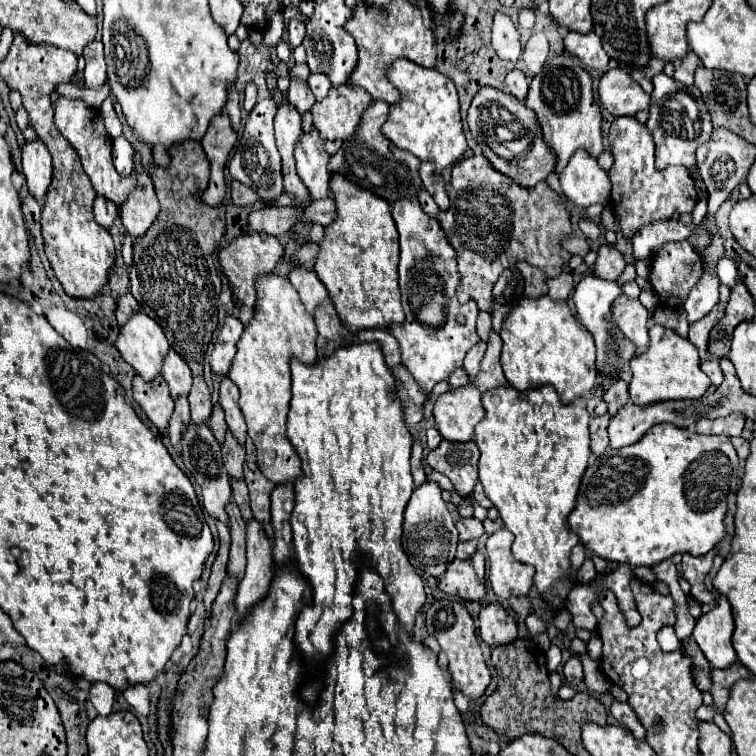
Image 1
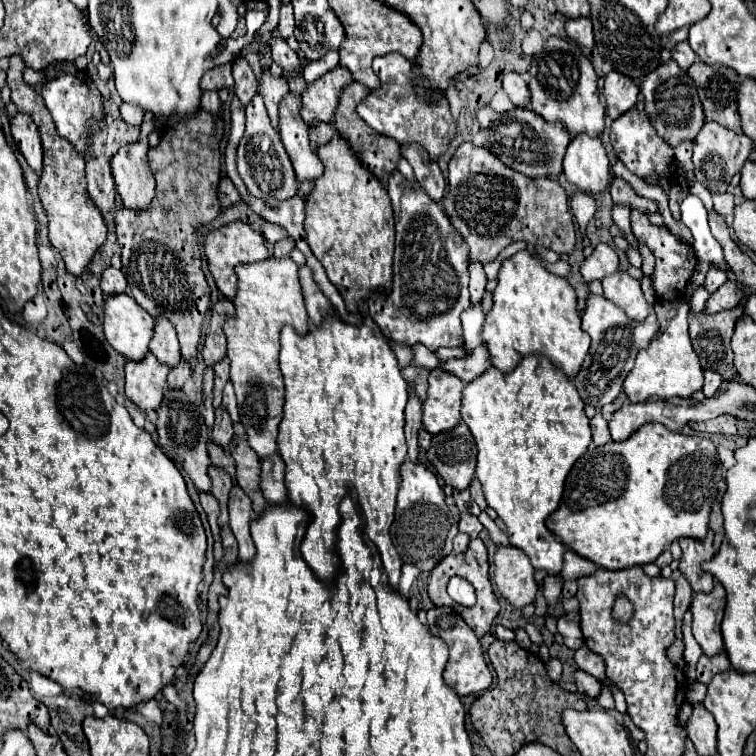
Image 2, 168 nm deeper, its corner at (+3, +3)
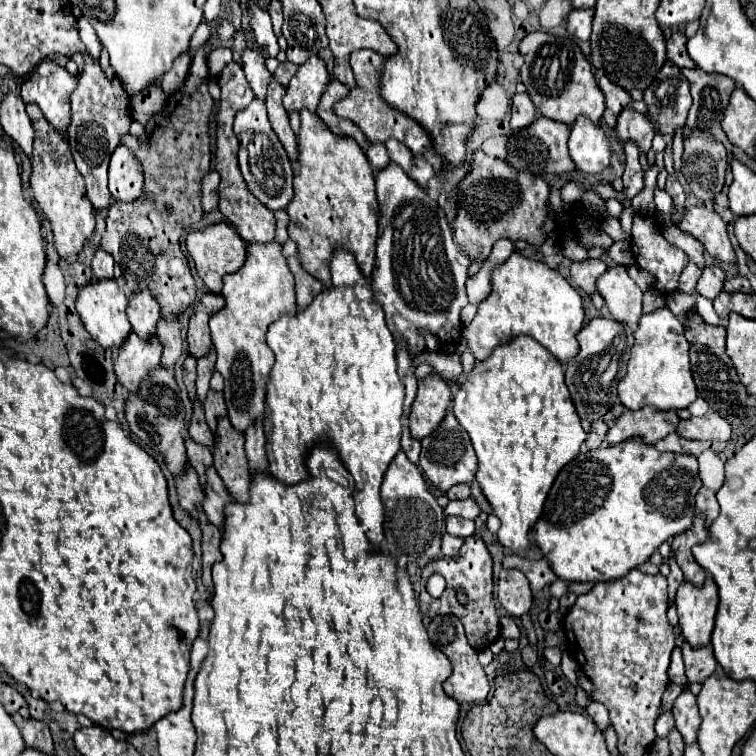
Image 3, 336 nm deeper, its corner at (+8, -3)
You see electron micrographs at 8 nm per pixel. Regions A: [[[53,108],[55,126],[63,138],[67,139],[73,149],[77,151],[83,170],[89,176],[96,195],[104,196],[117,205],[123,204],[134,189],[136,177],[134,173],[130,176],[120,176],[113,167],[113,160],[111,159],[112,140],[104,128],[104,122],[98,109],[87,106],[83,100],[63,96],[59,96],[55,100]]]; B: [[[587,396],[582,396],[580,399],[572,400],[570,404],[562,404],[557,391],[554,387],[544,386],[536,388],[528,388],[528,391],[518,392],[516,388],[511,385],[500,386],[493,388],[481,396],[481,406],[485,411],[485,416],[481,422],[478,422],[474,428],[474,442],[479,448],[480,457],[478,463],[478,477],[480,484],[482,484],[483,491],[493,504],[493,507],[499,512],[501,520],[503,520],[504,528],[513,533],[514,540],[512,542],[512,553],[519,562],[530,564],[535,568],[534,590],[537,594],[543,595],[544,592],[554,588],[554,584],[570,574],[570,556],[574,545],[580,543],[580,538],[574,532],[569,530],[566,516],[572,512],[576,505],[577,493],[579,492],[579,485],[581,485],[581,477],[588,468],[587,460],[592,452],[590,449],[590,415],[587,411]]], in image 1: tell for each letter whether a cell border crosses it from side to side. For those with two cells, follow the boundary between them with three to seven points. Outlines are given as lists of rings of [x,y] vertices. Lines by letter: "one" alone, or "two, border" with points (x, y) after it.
A: one
B: one

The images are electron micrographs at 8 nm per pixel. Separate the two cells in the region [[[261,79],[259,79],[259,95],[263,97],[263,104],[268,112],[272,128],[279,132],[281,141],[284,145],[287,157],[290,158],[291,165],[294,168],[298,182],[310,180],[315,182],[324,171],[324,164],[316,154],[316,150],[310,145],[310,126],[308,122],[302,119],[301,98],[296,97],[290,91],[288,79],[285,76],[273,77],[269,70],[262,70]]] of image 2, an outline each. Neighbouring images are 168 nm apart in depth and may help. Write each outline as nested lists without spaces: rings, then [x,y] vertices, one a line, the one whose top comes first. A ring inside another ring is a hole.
[[[262,70],[259,79],[259,95],[263,97],[263,104],[268,112],[272,128],[279,132],[279,107],[285,96],[290,93],[288,79],[285,76],[273,77],[269,70]]]
[[[290,92],[279,107],[279,135],[290,158],[298,182],[315,182],[324,171],[324,164],[310,145],[310,126],[302,119],[301,98]]]

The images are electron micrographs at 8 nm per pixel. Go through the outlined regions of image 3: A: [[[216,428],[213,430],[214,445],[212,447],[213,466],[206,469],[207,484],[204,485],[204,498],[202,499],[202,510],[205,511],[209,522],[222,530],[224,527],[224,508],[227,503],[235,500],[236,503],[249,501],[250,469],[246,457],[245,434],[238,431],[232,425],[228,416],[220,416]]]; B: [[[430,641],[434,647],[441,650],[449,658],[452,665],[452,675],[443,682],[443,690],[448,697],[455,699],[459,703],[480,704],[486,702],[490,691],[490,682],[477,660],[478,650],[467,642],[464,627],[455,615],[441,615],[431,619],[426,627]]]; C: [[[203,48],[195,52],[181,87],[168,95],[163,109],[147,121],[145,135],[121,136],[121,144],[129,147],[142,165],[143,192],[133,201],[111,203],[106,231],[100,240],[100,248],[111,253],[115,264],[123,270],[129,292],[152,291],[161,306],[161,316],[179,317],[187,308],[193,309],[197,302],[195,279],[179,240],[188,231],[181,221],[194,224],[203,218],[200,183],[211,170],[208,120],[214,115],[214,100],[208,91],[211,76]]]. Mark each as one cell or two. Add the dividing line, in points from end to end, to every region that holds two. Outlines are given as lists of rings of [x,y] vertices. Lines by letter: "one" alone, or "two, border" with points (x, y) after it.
A: two, border (213, 466), (222, 483), (232, 499)
B: one
C: one

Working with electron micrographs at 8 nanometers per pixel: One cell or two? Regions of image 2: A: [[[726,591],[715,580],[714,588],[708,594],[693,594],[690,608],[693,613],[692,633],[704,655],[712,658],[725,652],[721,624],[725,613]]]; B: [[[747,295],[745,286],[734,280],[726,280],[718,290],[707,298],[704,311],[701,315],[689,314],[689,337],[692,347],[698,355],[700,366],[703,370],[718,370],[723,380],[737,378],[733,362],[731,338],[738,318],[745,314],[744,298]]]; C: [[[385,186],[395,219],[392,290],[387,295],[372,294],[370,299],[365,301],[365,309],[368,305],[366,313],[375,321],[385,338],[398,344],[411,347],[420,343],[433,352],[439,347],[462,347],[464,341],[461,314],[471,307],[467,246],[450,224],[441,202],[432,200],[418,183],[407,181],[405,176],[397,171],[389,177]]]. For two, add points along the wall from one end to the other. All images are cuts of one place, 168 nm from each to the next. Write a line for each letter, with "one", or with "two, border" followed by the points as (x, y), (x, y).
A: one
B: two, border (743, 302), (741, 301), (732, 308), (712, 313), (703, 313)
C: one

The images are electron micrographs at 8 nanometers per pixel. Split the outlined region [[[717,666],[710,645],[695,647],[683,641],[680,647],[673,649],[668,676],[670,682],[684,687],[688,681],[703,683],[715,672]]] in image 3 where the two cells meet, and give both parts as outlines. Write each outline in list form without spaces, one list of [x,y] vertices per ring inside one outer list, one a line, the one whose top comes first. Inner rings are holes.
[[[683,641],[680,648],[688,681],[703,683],[715,672],[718,663],[714,658],[713,649],[710,645],[695,647],[689,644],[688,641]]]
[[[675,647],[671,654],[671,662],[668,669],[668,676],[670,682],[676,683],[684,687],[688,682],[686,677],[686,668],[684,664],[684,659],[681,654],[681,648]]]

